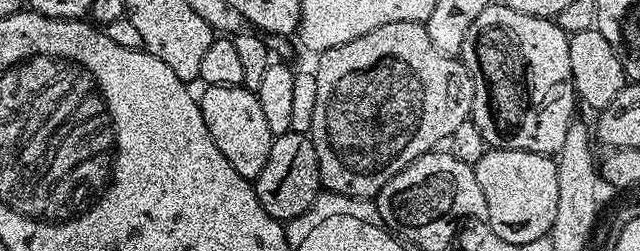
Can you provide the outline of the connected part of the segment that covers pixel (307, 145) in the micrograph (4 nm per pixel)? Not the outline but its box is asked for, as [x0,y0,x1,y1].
[255,134,322,224]

